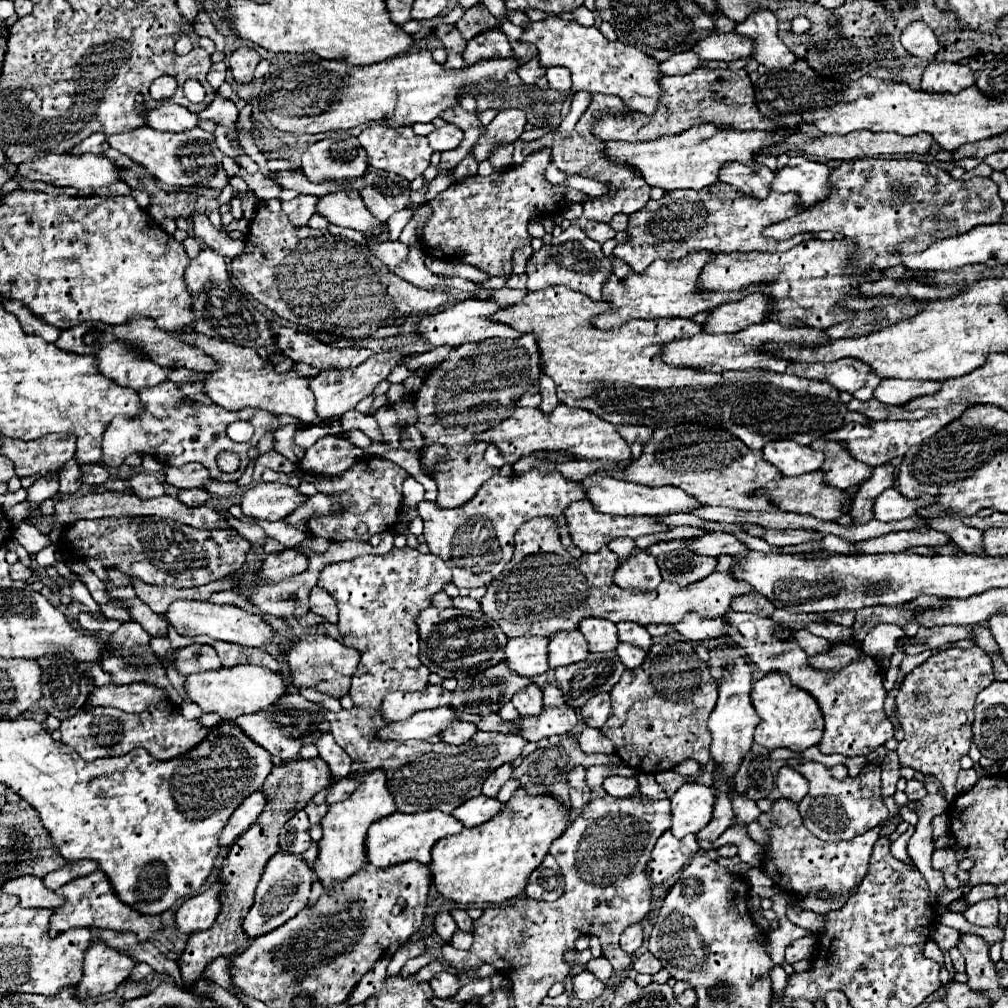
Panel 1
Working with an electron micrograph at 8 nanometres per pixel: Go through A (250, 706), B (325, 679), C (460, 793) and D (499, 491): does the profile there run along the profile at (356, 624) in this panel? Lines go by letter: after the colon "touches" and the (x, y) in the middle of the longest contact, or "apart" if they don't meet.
A: apart
B: touches (358, 663)
C: touches (366, 709)
D: touches (445, 563)

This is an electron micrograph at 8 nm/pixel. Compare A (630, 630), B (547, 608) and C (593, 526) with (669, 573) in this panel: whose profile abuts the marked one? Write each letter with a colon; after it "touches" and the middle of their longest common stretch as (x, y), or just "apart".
A: apart
B: touches (691, 582)
C: apart

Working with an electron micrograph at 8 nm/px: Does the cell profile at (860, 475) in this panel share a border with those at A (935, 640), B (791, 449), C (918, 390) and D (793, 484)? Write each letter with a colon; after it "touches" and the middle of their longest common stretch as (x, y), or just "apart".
A: apart
B: touches (822, 452)
C: apart
D: touches (830, 484)

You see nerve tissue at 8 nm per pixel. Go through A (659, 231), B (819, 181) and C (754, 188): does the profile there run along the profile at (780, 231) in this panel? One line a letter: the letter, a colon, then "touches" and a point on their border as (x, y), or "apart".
A: touches (783, 220)
B: touches (828, 195)
C: apart

